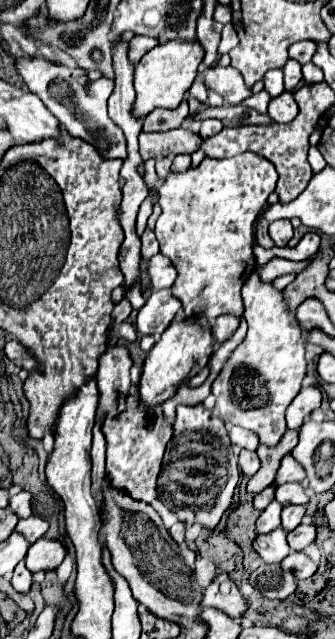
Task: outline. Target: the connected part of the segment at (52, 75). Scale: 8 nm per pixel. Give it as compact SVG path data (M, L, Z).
M19 58L17 60L17 70L23 76L27 88L37 94L43 104L51 110L51 114L57 116L61 126L73 136L81 140L89 140L103 158L127 158L127 142L121 132L121 128L109 120L107 116L107 100L111 96L111 90L115 88L115 82L109 78L99 78L99 80L89 80L85 70L73 68L73 66L63 66L63 64L53 64L47 62L45 58Z

